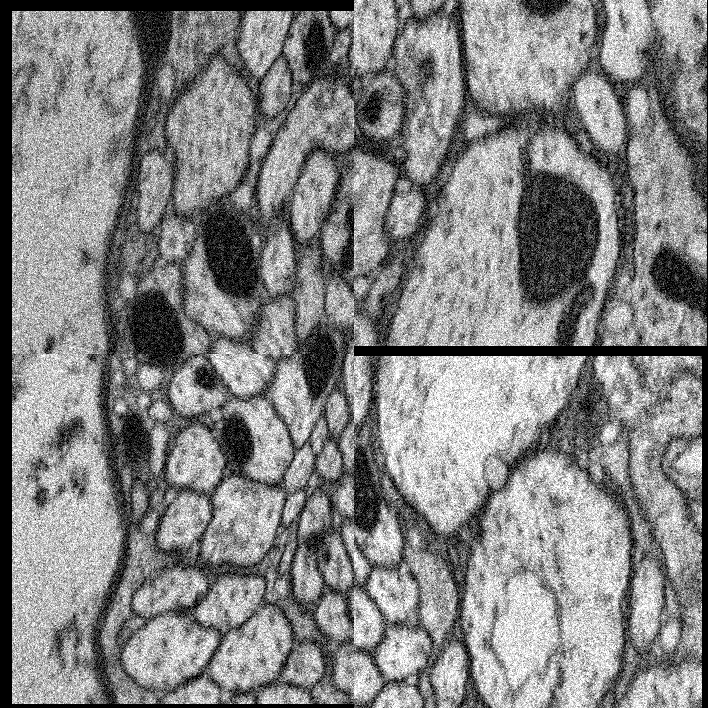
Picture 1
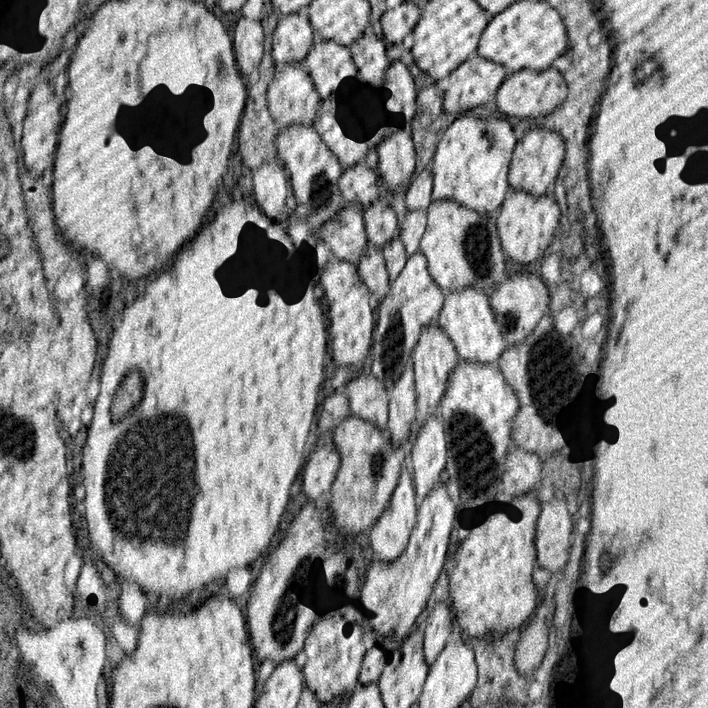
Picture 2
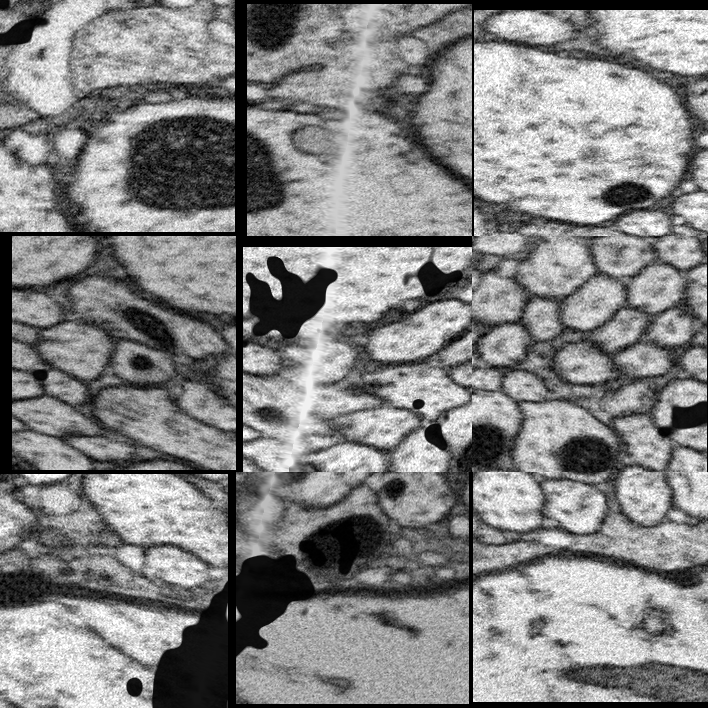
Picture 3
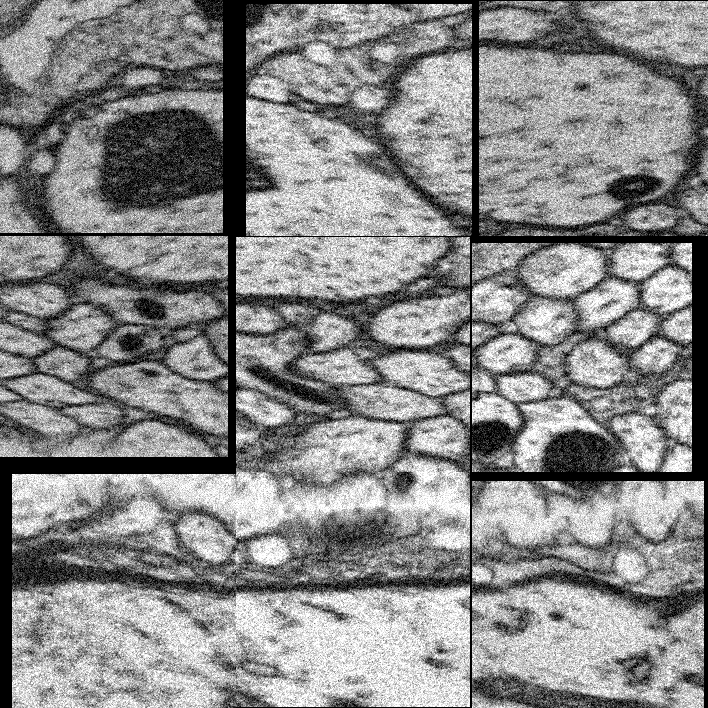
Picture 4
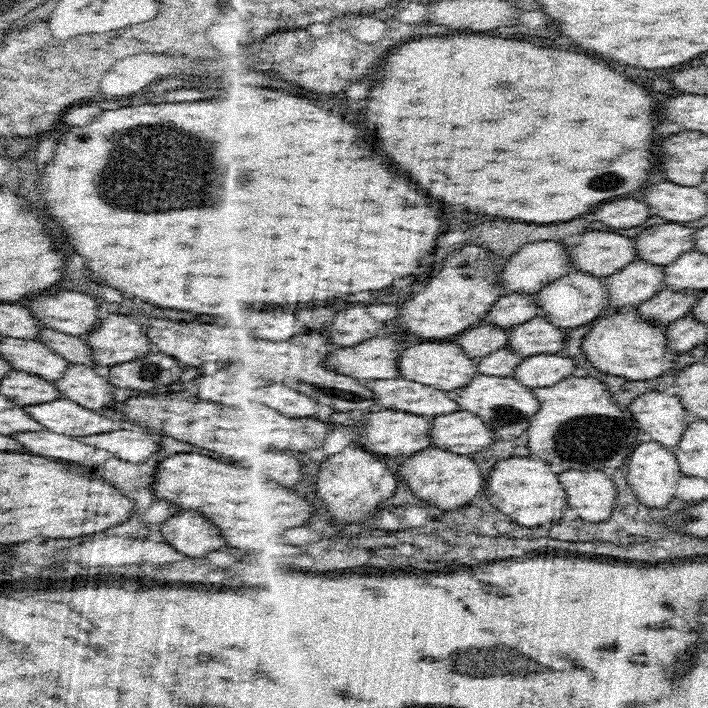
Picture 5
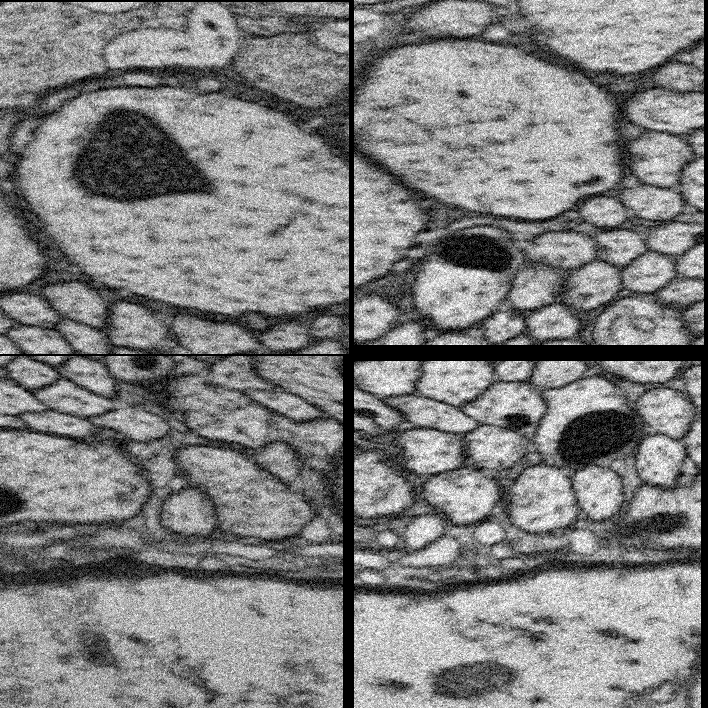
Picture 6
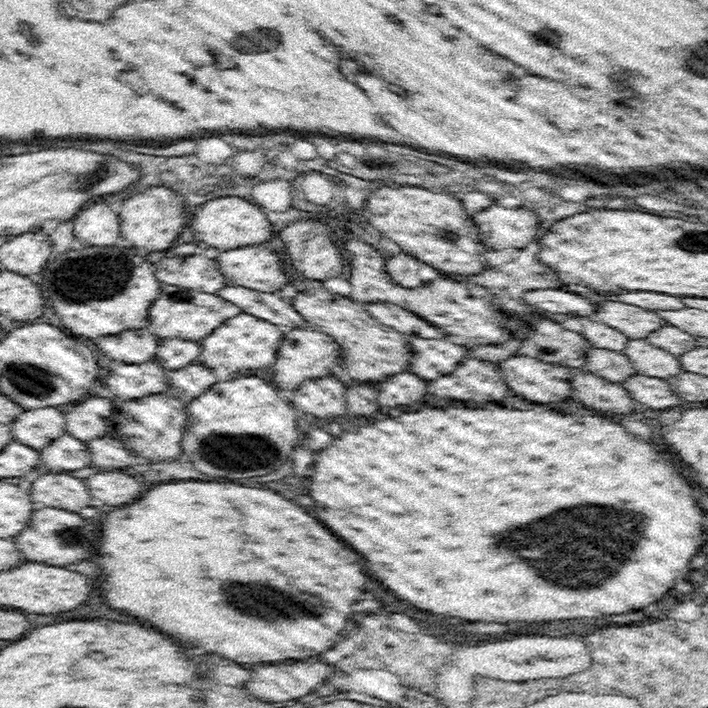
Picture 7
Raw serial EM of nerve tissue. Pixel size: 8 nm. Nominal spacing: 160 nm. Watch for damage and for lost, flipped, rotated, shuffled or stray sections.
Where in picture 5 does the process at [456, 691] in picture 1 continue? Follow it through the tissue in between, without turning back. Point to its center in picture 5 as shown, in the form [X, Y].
[623, 215]

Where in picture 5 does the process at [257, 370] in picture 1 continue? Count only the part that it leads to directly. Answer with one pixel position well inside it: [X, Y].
[465, 433]

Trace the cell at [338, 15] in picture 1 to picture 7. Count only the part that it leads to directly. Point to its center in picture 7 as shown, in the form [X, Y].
[675, 341]

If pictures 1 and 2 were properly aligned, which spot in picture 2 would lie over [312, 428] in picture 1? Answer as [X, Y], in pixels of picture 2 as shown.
[410, 278]

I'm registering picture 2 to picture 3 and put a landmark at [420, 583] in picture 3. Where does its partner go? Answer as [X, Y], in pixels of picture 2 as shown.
[593, 303]

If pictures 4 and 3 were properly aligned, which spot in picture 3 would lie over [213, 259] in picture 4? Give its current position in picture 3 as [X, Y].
[224, 293]

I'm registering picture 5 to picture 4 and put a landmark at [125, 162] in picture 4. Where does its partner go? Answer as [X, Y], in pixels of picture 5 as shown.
[141, 168]

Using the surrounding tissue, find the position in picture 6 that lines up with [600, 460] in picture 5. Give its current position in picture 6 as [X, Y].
[601, 467]

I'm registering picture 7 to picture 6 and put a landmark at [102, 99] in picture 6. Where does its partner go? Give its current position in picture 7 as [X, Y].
[602, 604]

